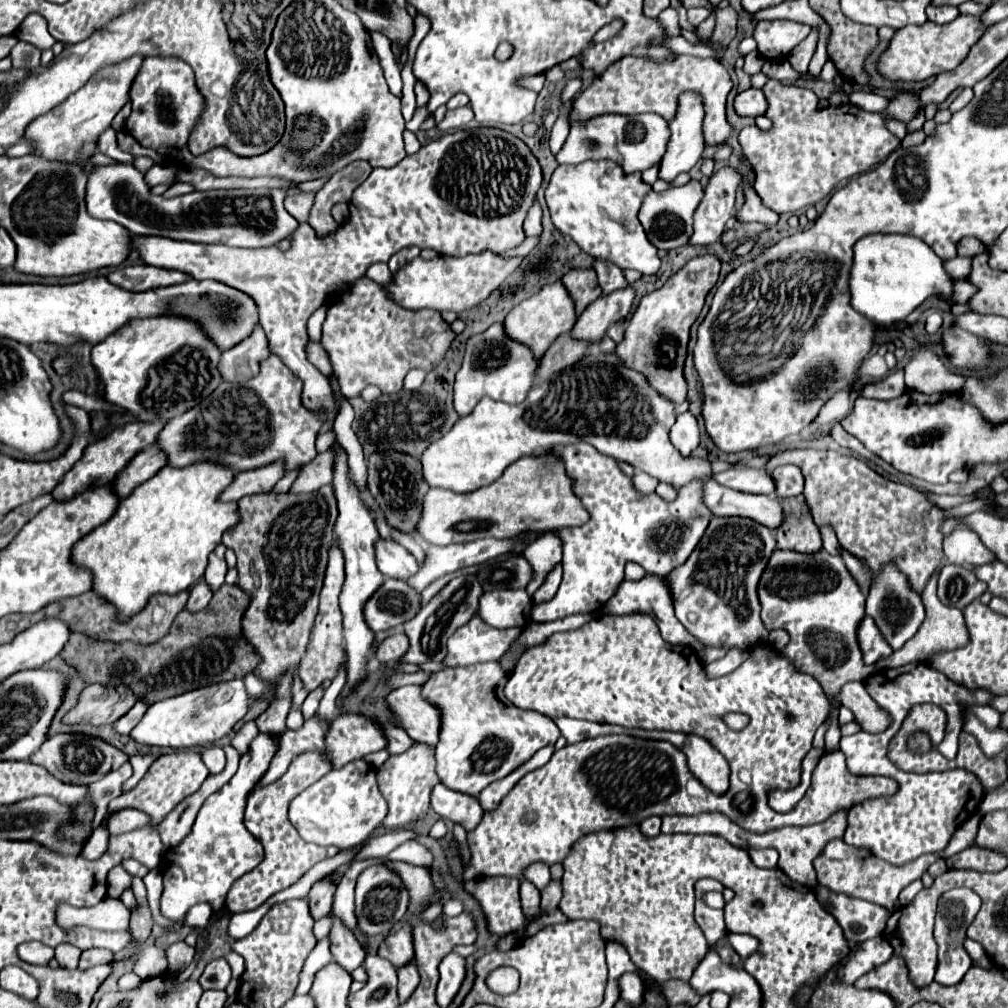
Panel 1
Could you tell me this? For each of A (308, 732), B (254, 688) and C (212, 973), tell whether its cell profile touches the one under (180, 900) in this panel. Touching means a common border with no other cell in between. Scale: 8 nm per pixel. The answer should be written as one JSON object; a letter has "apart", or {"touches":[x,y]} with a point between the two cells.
{"A":{"touches":[270,761]},"B":"apart","C":"apart"}

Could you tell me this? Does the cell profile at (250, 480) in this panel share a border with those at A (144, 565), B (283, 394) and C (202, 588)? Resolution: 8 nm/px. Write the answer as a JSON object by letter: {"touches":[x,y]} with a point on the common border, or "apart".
{"A":{"touches":[223,490]},"B":{"touches":[264,466]},"C":"apart"}

